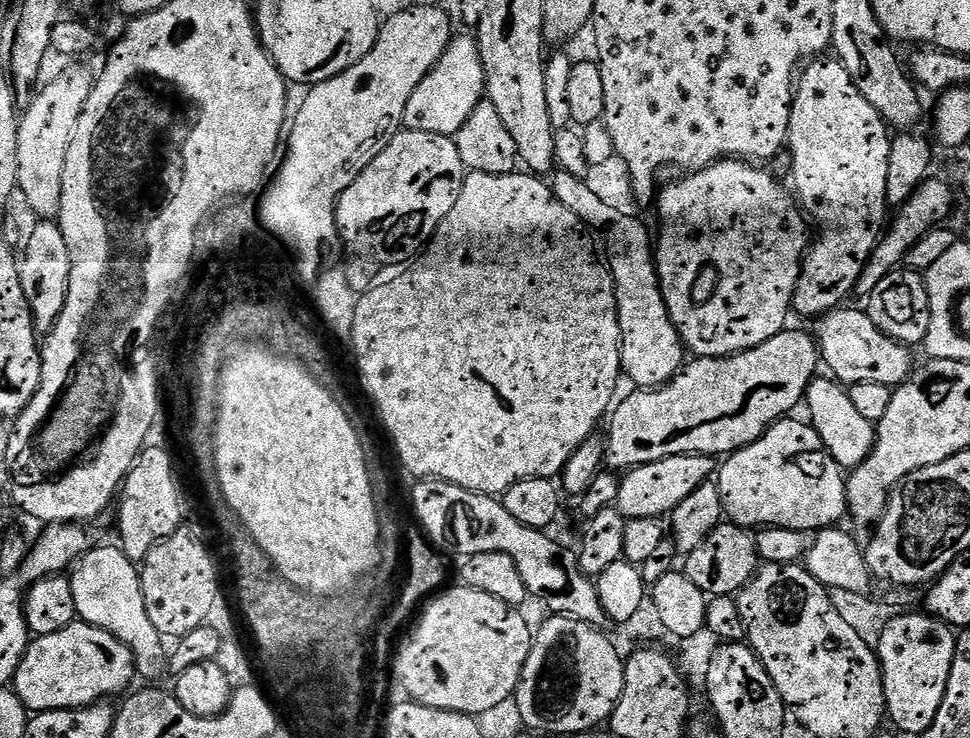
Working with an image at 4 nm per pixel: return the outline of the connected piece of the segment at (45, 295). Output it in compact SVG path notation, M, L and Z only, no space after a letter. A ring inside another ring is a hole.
M44 218L34 226L34 234L28 245L22 248L22 259L18 267L22 278L22 291L26 293L26 302L30 302L30 314L34 318L37 333L47 334L58 322L68 297L70 282L70 250L62 234L59 223Z

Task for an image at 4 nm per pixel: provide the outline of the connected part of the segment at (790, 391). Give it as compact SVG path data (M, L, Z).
M785 330L780 332L774 338L770 338L766 342L762 342L762 346L754 346L745 352L739 352L736 356L702 356L692 358L685 363L684 367L672 377L667 384L661 384L658 388L646 388L643 390L632 390L632 393L621 402L611 413L612 429L606 435L606 464L612 470L627 470L629 468L637 468L639 464L649 464L650 462L658 462L662 458L670 458L671 456L685 456L686 454L698 454L699 456L711 456L713 458L724 458L729 454L737 452L739 448L745 448L753 444L758 438L762 438L762 434L778 420L783 420L796 407L801 407L802 401L805 399L808 387L812 381L817 379L818 372L816 367L821 367L820 350L818 341L811 331L809 332L791 332Z

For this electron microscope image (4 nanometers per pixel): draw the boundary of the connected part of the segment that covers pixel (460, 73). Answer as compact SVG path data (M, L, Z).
M457 35L448 43L448 48L430 74L426 74L426 78L418 82L414 94L410 94L410 102L406 102L404 111L404 128L455 137L457 130L464 125L466 118L470 118L470 114L474 114L485 96L484 67L475 39L471 35Z

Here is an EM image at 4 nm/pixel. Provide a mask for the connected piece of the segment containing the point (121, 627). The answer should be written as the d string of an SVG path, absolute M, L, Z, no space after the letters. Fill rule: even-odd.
M119 545L91 547L73 567L69 580L74 592L77 617L85 624L114 634L132 649L136 673L146 682L158 682L169 671L169 651L165 637L158 634L146 612L141 590L140 573L135 561L129 559Z

